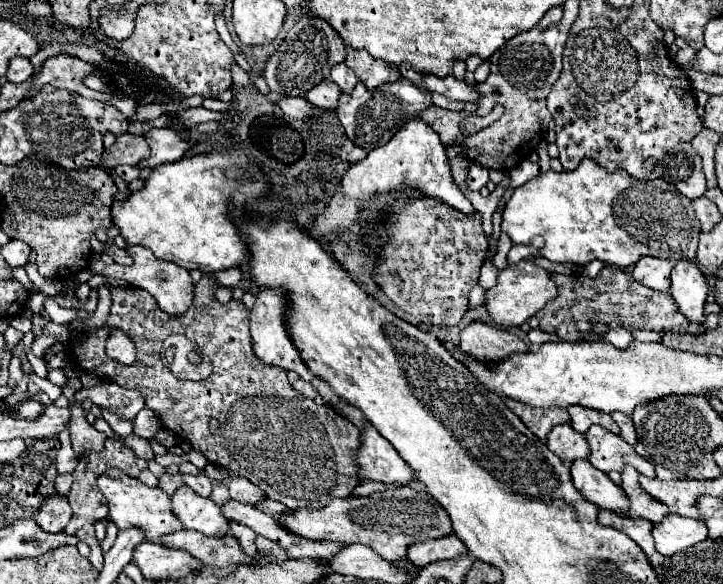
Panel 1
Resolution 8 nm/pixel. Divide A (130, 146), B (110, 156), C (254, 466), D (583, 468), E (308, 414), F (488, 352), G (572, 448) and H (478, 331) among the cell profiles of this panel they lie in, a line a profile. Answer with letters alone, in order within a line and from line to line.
A B
C E
D
F H
G

